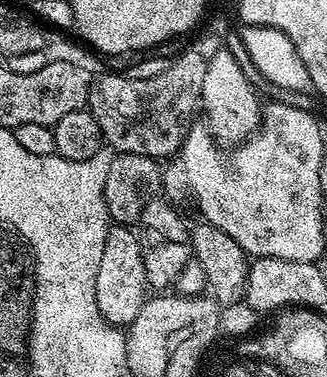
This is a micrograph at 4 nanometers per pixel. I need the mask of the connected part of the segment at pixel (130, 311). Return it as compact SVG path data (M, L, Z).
M115 224L108 231L100 271L96 271L96 307L108 324L129 327L140 315L140 307L148 300L148 284L138 234L133 228Z

